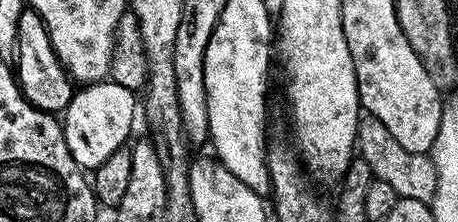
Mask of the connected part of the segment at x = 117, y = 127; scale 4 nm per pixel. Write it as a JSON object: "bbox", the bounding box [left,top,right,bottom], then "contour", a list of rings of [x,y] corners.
{"bbox":[62,80,138,172],"contour":[[[105,80],[77,89],[70,104],[62,112],[64,139],[70,148],[70,156],[74,156],[74,160],[85,171],[95,172],[129,141],[128,133],[132,130],[135,118],[138,118],[137,95],[122,88],[122,84]]]}

